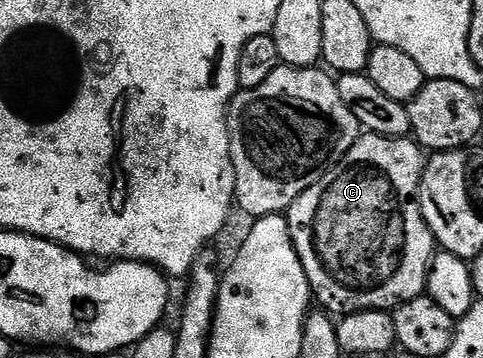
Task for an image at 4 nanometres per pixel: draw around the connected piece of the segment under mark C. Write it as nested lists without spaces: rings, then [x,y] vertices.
[[[363,132],[358,142],[349,150],[349,154],[345,154],[345,158],[340,164],[330,168],[318,182],[313,186],[309,186],[309,190],[302,192],[291,203],[290,208],[285,213],[287,225],[291,231],[291,241],[297,250],[297,258],[301,258],[301,266],[305,270],[305,278],[309,278],[311,295],[317,301],[320,309],[326,310],[331,314],[336,314],[335,312],[339,312],[338,314],[360,312],[370,308],[394,310],[399,305],[426,293],[431,259],[435,257],[437,251],[435,236],[429,230],[419,205],[419,187],[421,186],[421,178],[427,162],[428,157],[425,155],[424,149],[420,148],[414,139],[406,136],[378,136],[372,132]]]

